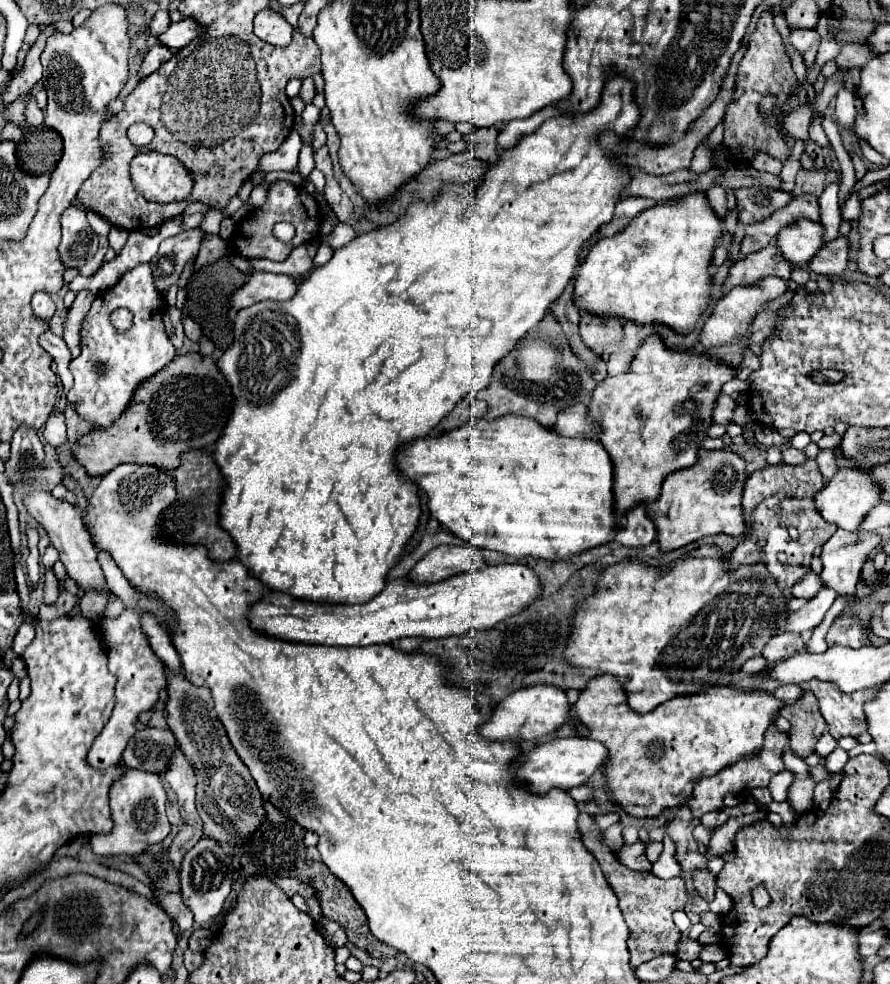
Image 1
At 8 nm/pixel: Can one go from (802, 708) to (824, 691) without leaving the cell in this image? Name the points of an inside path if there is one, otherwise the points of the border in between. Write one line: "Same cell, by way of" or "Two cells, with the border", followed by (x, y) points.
Two cells, with the border (807, 684), (818, 699), (822, 716), (827, 722), (827, 729)

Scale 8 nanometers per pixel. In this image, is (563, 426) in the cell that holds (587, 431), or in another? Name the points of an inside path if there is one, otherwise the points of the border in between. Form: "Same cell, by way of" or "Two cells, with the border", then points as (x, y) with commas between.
Same cell, by way of (576, 425)

